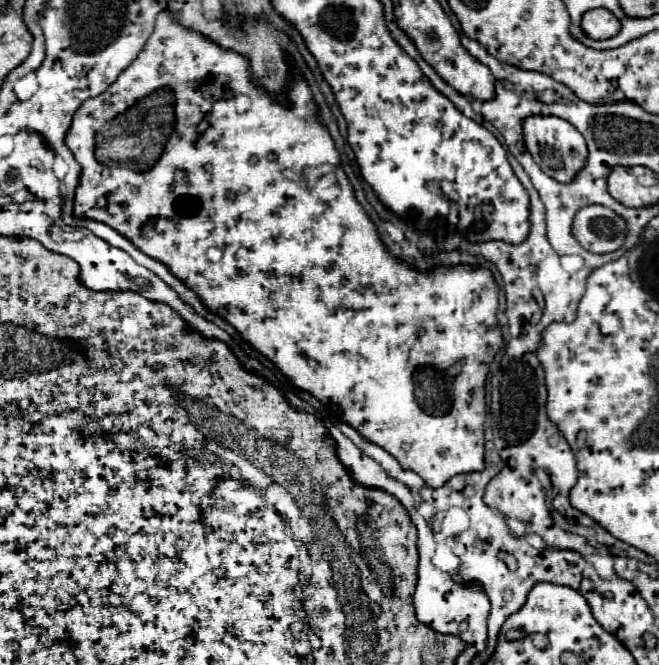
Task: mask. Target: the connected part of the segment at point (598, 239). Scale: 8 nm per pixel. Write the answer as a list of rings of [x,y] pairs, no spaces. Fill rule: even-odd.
[[[587,205],[573,219],[573,235],[591,253],[609,253],[623,245],[625,221],[603,205]]]

